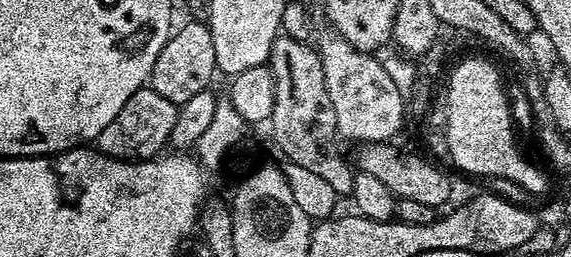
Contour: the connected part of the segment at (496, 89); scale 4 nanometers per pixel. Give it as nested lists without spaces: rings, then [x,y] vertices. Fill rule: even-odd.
[[[463,60],[455,69],[450,69],[445,84],[445,133],[447,132],[447,152],[451,160],[463,172],[471,176],[496,176],[499,180],[512,180],[527,192],[543,192],[547,188],[547,176],[535,164],[523,157],[519,144],[515,141],[515,124],[511,121],[511,104],[503,89],[499,72],[487,60]]]

